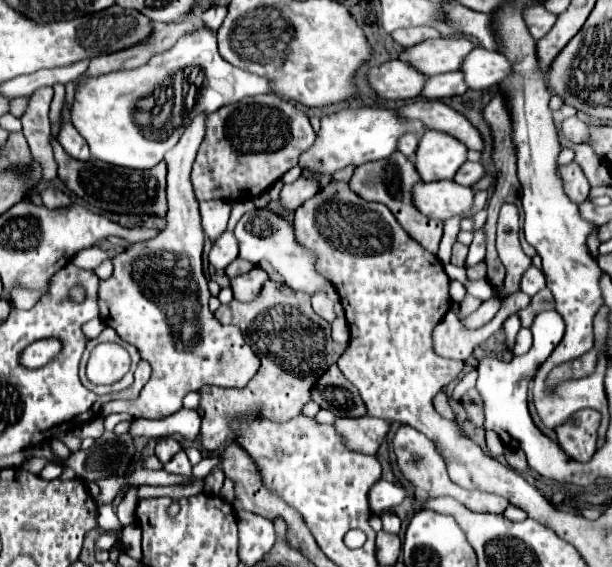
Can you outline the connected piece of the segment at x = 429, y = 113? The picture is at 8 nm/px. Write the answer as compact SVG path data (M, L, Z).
M420 99L416 103L404 105L402 109L398 109L398 113L402 113L402 117L406 117L406 119L408 117L420 119L430 129L450 133L452 137L460 139L468 149L474 149L474 151L484 149L484 139L482 139L480 131L462 113L458 113L456 109L452 109L450 105L446 105L442 101Z

